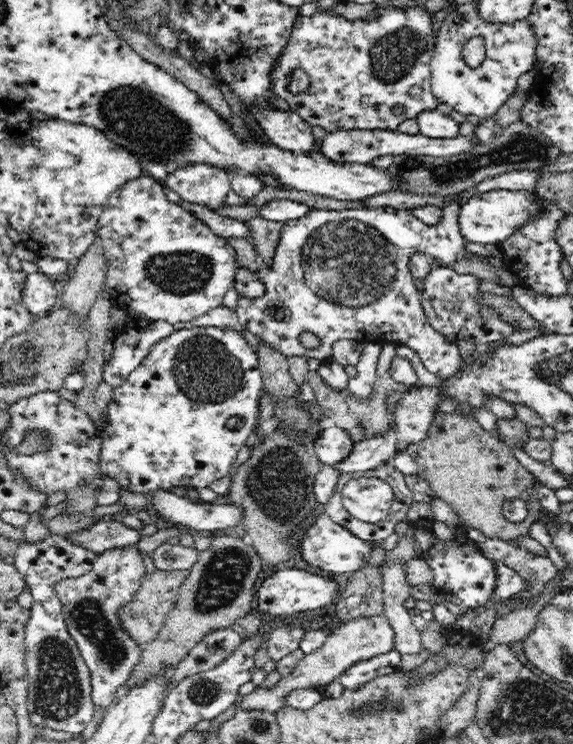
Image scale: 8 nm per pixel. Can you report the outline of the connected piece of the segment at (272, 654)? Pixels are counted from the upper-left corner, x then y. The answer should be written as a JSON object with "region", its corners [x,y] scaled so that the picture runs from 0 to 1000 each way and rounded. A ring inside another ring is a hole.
{"region":[[[487,835],[480,837],[468,860],[464,860],[469,887],[485,890],[506,876],[520,872],[532,849],[524,843],[494,839]]]}

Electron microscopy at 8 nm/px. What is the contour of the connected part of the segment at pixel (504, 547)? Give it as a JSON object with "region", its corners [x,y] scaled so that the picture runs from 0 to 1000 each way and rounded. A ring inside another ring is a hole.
{"region":[[[848,722],[845,728],[834,731],[834,737],[848,750],[859,754],[873,753],[897,765],[916,781],[930,782],[925,792],[904,796],[890,805],[939,801],[946,797],[949,786],[970,774],[972,763],[956,749],[949,750],[908,738],[901,731],[873,723]]]}

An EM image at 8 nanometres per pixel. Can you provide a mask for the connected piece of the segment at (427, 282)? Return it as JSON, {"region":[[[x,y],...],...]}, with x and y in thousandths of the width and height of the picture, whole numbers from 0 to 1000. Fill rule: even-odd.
{"region":[[[761,359],[738,374],[735,407],[740,419],[747,423],[749,434],[768,449],[775,449],[785,460],[806,456],[831,464],[846,464],[848,460],[866,460],[897,446],[897,440],[873,429],[869,422],[852,419],[848,414],[838,417],[827,406],[834,398],[834,376],[827,371],[796,368],[791,359]]]}

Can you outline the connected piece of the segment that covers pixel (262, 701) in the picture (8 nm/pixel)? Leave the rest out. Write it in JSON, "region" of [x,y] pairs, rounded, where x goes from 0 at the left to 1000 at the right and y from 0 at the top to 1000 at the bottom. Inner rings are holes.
{"region":[[[670,825],[651,829],[621,829],[599,840],[593,839],[590,845],[571,853],[569,863],[545,879],[531,880],[527,887],[522,887],[515,901],[503,909],[494,909],[478,925],[449,923],[433,935],[419,935],[422,940],[412,956],[435,953],[485,957],[499,950],[496,944],[499,944],[504,931],[513,927],[569,923],[578,917],[586,915],[590,909],[611,899],[616,892],[642,887],[651,882],[674,879],[686,872],[688,845]]]}

